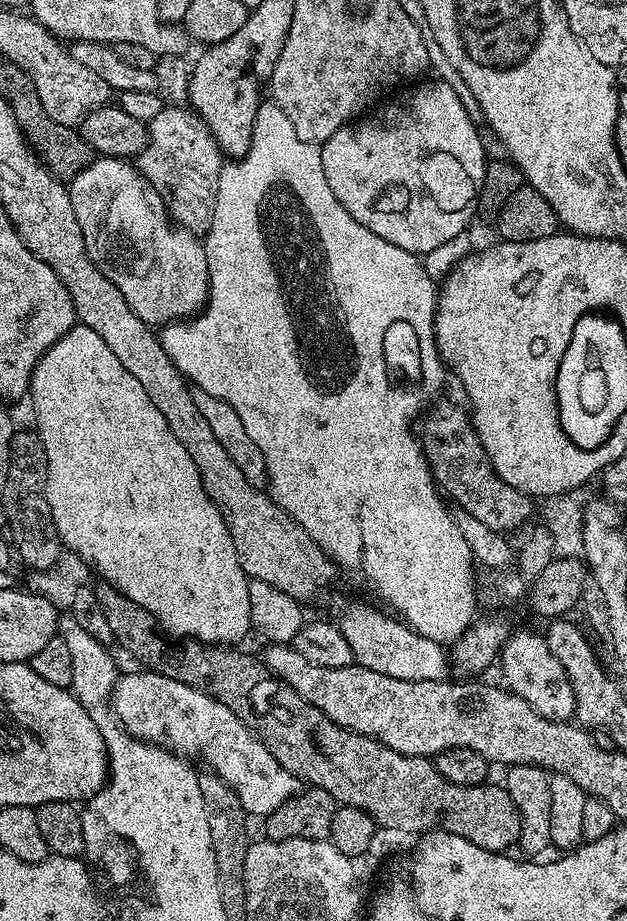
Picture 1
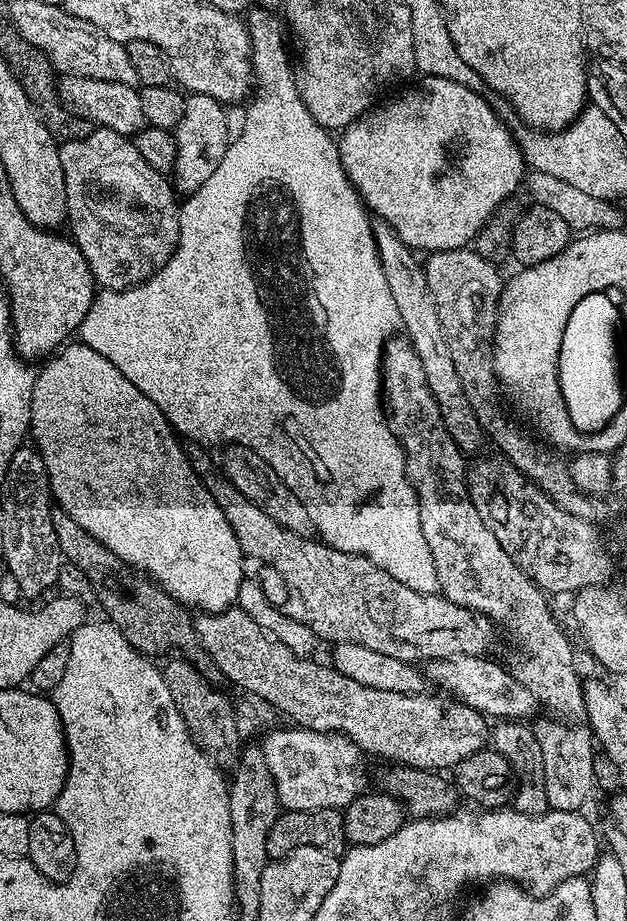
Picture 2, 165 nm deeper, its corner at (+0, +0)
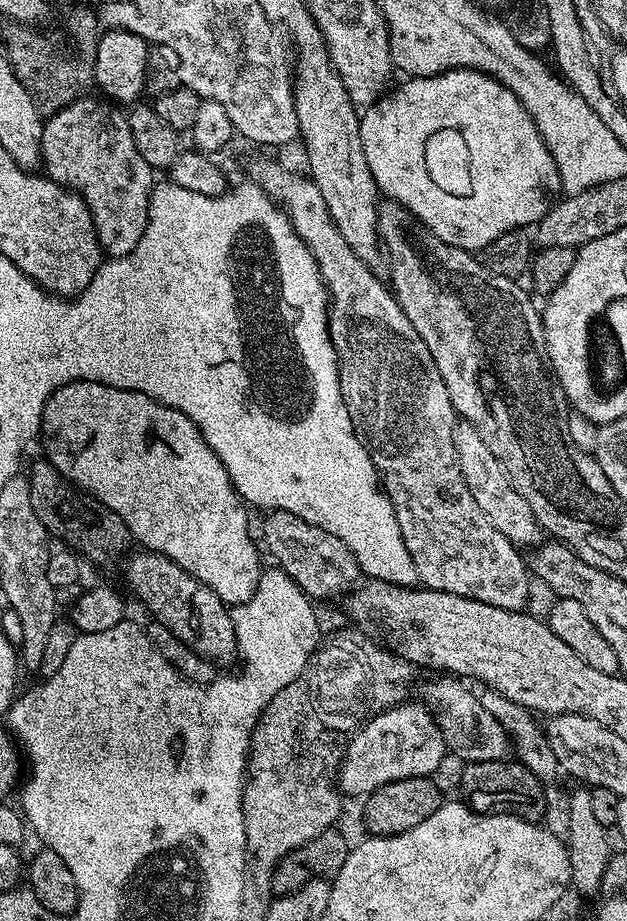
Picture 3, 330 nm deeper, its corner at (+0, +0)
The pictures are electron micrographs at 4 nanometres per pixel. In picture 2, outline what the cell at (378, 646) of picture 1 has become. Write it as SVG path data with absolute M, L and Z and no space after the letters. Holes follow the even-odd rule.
M451 656L441 660L430 660L423 665L422 671L429 681L461 704L478 710L484 716L501 720L527 721L527 716L535 717L538 705L534 694L512 676L507 667L495 664L492 658L485 656ZM448 691L448 692L447 692ZM496 716L496 717L495 717Z

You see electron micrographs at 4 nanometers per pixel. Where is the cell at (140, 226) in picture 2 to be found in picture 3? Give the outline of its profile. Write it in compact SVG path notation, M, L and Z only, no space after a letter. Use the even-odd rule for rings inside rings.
M92 99L75 100L44 120L42 168L48 179L71 188L86 202L101 249L109 257L125 256L146 230L154 170L134 146L127 115L107 99Z

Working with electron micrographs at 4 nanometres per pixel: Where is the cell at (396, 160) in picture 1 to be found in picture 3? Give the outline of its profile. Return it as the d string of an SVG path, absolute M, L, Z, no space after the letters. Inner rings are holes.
M469 68L451 69L436 76L411 77L403 82L405 84L398 85L396 92L389 91L360 112L362 146L366 150L366 163L370 165L370 174L374 174L377 189L387 199L399 202L410 216L416 217L435 236L442 238L442 242L450 246L458 246L464 252L473 254L479 253L481 248L494 242L494 238L502 238L502 234L510 230L527 229L529 226L539 224L541 218L548 213L548 209L556 203L562 191L558 166L555 165L554 158L542 134L539 133L534 118L527 113L526 106L522 106L520 99L510 90L506 90L506 86L502 86L502 82L498 82L493 76L487 76Z

